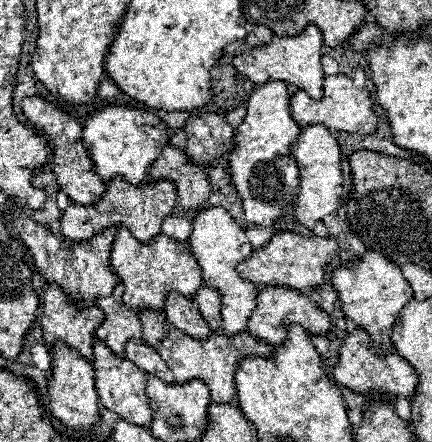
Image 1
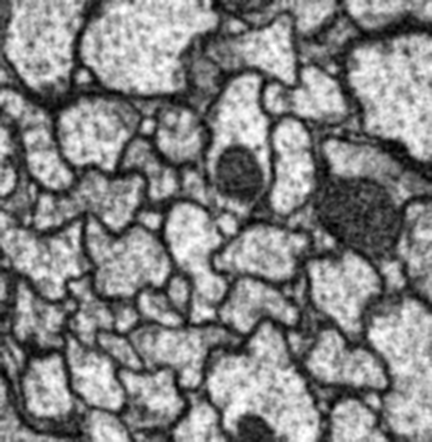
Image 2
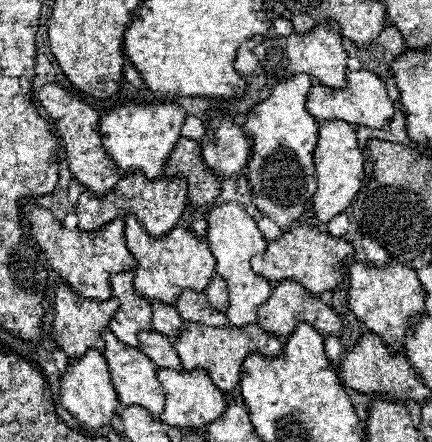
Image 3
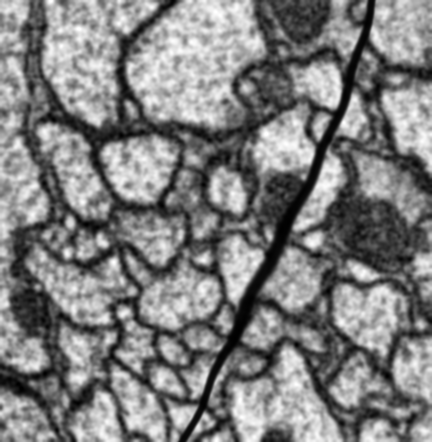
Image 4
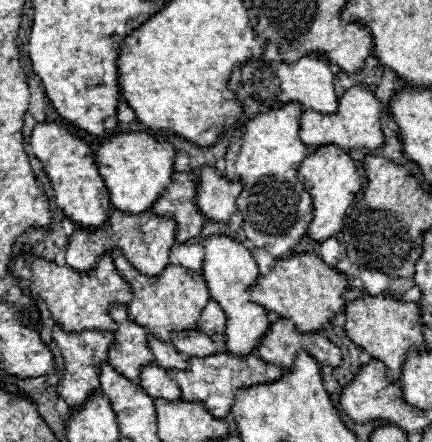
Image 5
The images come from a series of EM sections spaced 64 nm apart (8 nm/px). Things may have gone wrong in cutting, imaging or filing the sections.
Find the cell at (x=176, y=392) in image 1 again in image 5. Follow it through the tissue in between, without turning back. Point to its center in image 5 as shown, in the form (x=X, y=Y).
(x=185, y=425)

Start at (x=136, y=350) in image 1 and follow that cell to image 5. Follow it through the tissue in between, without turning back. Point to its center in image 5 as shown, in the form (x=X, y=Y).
(x=155, y=381)

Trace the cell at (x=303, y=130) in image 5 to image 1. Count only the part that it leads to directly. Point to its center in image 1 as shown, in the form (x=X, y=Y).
(x=344, y=108)

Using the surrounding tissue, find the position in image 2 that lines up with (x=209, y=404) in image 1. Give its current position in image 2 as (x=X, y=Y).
(x=177, y=388)

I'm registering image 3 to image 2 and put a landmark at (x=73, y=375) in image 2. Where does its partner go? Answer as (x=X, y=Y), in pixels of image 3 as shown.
(x=110, y=369)

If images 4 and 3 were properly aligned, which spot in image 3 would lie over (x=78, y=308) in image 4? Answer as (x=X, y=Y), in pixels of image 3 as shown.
(x=79, y=282)

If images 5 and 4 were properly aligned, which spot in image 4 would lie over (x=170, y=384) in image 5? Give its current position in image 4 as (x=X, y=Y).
(x=179, y=387)

